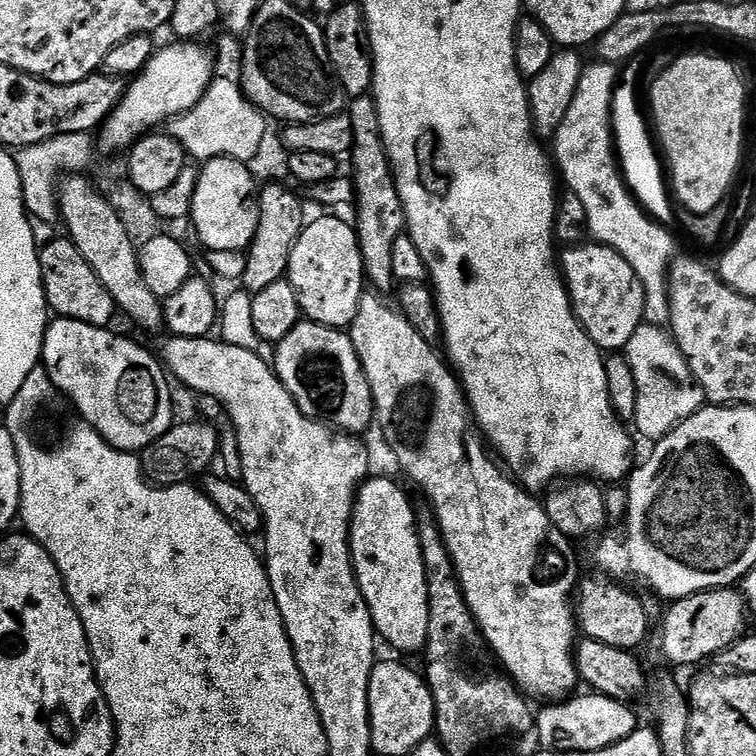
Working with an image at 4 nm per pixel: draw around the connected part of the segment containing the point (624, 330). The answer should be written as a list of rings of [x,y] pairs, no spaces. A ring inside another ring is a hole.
[[[599,242],[588,243],[565,247],[558,267],[580,325],[605,353],[616,354],[627,349],[630,338],[634,338],[640,325],[645,323],[644,287],[622,254]]]

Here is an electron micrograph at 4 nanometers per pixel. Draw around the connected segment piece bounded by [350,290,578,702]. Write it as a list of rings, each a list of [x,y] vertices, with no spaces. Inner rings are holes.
[[[365,291],[358,302],[358,314],[354,318],[352,325],[350,325],[352,345],[360,359],[362,370],[370,382],[372,401],[376,404],[375,423],[378,425],[378,428],[380,424],[380,432],[384,435],[385,442],[392,447],[392,452],[396,455],[396,460],[400,463],[401,470],[404,471],[414,483],[420,484],[421,490],[428,495],[429,501],[427,500],[427,503],[430,505],[436,517],[436,523],[439,524],[440,532],[444,536],[444,541],[448,547],[448,553],[456,567],[456,576],[460,579],[462,594],[466,598],[466,602],[474,614],[476,625],[480,628],[483,643],[485,645],[488,643],[489,646],[492,647],[493,654],[500,659],[501,666],[499,665],[499,667],[507,673],[512,683],[523,691],[525,697],[531,698],[533,701],[544,700],[540,702],[563,702],[569,699],[569,697],[577,691],[576,684],[578,685],[576,657],[574,655],[574,649],[578,643],[578,621],[574,611],[574,593],[578,588],[578,575],[576,576],[576,556],[572,553],[572,548],[574,548],[573,541],[561,534],[560,531],[552,525],[550,518],[548,517],[548,511],[544,509],[543,503],[541,503],[533,493],[529,492],[523,484],[513,479],[513,477],[509,475],[495,459],[493,459],[473,421],[464,390],[460,387],[460,381],[454,375],[451,367],[442,359],[441,353],[437,351],[433,345],[428,344],[426,338],[422,338],[422,334],[418,334],[414,330],[414,326],[410,326],[410,322],[406,322],[404,315],[393,307],[391,303],[388,305],[384,300],[387,299],[385,299],[383,295],[377,294],[375,291]],[[547,544],[549,550],[556,555],[557,562],[560,563],[557,568],[547,568],[547,566],[544,565],[544,547],[546,547]]]

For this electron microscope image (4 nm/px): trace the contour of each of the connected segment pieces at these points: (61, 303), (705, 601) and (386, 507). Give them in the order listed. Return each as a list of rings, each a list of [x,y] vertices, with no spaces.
[[[67,238],[61,240],[48,240],[39,245],[40,269],[42,270],[42,286],[46,294],[46,302],[49,309],[57,317],[66,320],[77,320],[86,322],[90,326],[108,328],[111,320],[118,316],[118,309],[114,298],[110,298],[110,293],[106,291],[106,286],[102,286],[98,274],[78,254],[78,246]]]
[[[735,587],[711,588],[681,600],[671,601],[663,609],[660,624],[660,652],[672,664],[700,664],[726,650],[745,635],[744,623],[750,619],[748,601]]]
[[[369,478],[361,483],[356,494],[348,545],[352,547],[352,569],[362,598],[372,615],[377,637],[400,652],[423,653],[430,630],[430,602],[426,586],[426,566],[422,562],[422,546],[416,529],[416,513],[417,509],[412,508],[407,494],[394,481]]]

